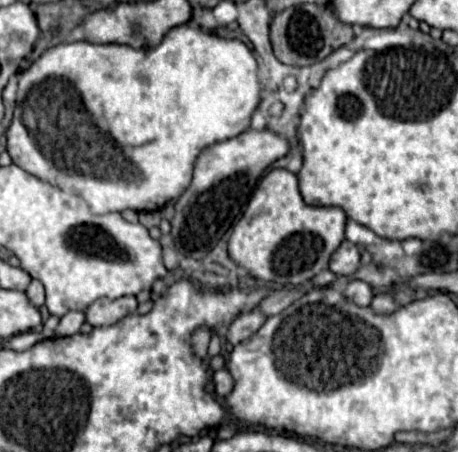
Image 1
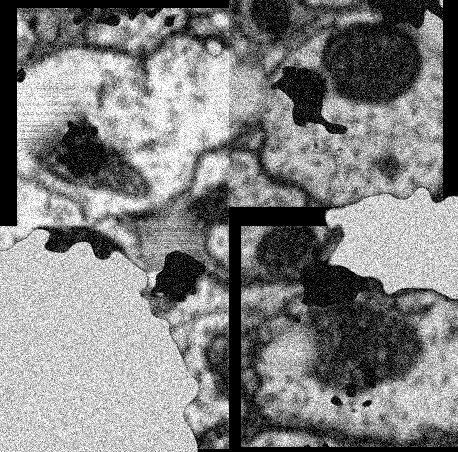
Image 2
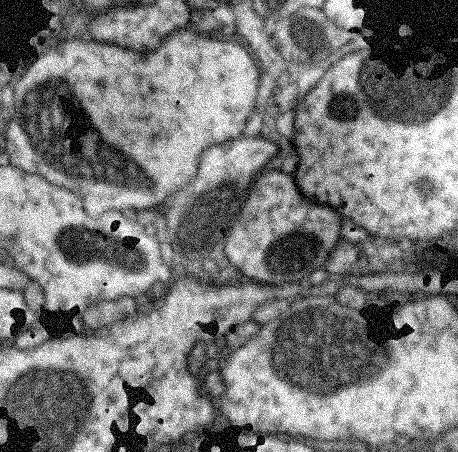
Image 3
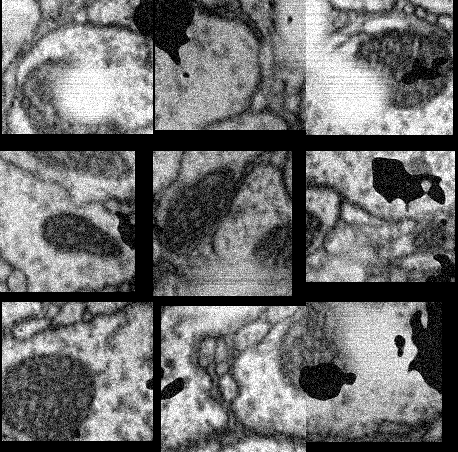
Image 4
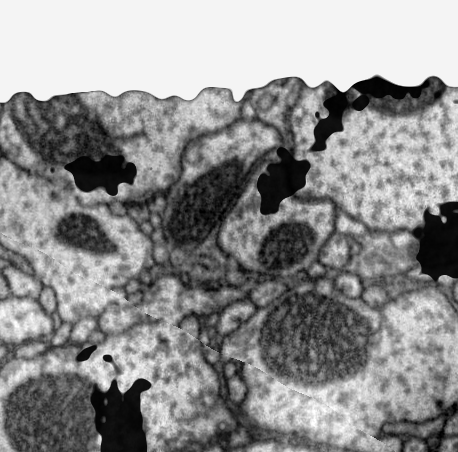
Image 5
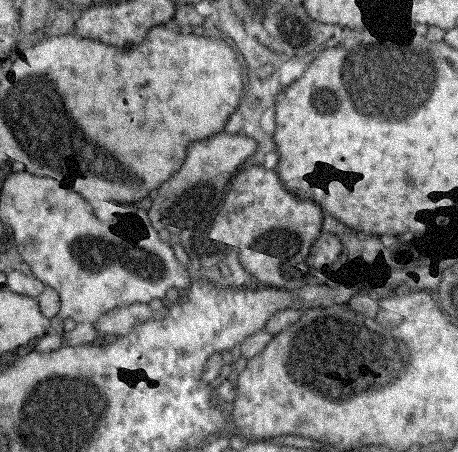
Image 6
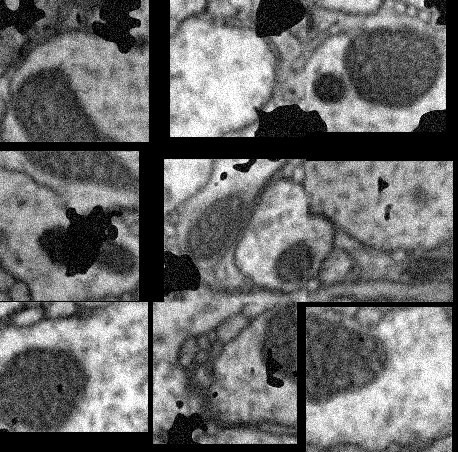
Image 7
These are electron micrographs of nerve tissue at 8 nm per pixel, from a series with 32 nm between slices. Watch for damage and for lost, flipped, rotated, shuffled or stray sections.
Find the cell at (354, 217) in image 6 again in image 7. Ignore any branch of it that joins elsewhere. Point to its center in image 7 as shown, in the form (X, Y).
(394, 127)

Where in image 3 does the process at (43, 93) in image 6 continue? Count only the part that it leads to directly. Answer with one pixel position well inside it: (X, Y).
(154, 113)

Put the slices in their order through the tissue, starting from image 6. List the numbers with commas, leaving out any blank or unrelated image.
6, 7, 3, 2, 4, 1, 5

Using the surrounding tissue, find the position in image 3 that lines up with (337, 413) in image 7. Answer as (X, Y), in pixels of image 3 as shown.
(343, 407)

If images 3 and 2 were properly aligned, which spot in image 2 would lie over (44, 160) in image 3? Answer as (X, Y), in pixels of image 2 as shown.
(41, 166)

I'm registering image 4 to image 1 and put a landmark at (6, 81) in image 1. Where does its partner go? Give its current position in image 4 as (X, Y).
(7, 64)

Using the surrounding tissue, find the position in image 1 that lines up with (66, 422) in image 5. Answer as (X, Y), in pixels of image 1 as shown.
(55, 414)

